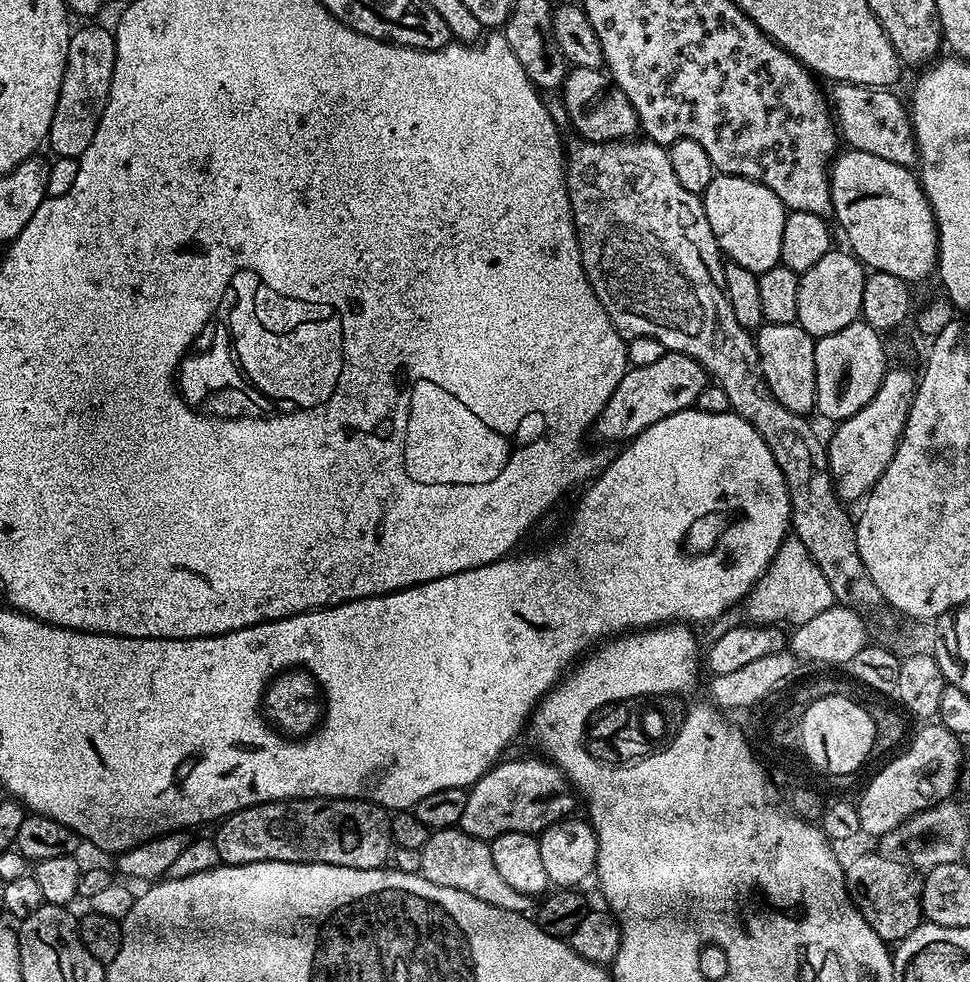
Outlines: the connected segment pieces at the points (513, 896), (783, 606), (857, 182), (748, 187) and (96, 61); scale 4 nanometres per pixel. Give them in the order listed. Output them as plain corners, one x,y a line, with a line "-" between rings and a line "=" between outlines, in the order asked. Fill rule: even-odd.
463,827
435,829
429,835
428,841
424,843
424,847
420,849
418,855
420,857
419,875
434,882
434,886
446,886
450,890
462,890
462,894
470,894
474,898
478,898
478,902
486,902
490,906
501,908
507,912
528,914
531,913
532,904
534,908
533,897
514,890
514,886
510,886
506,882
506,878
502,878
502,874
498,874
498,866
494,866
491,843
487,839
471,836
464,832
=
788,538
783,541
782,547
776,555
771,557
767,572
756,581
752,591
748,593
747,604
748,616
752,619
749,621
764,626
769,622
776,622
772,620
788,620
791,616
797,616
797,621
800,622
814,618
819,612
825,612
826,609
833,607
834,597
822,570
812,559
807,546
800,543
796,538
=
844,150
835,157
831,165
830,183
834,220
844,227
856,259
869,269
890,272
903,280
915,282
919,276
924,276
931,268
933,271
937,267
940,237
936,227
936,215
932,213
924,186
920,183
917,173
913,169
911,172
910,169
911,167
895,164
893,160
869,152
=
717,175
702,193
707,227
712,227
716,240
727,259
734,264
761,273
781,263
782,230
786,209
765,184
745,180
743,176
=
96,22
85,23
88,24
85,28
80,28
77,32
75,29
68,37
68,61
46,141
47,147
52,147
56,156
79,158
94,139
94,130
98,130
102,110
106,110
114,74
116,38
109,29
107,32
92,23

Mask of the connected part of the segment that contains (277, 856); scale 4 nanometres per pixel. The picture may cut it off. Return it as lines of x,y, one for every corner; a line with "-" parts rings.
317,798
314,800
293,800
287,805
288,808
280,816
281,805
273,802
271,804
261,804
247,811
237,812
225,819
219,825
220,833
214,836
214,843
221,861
225,865
230,864
253,864
254,862
266,862
267,860
281,860
282,862
290,862
291,864
333,864
334,866
342,866
343,868
357,868
358,870
370,870
371,868
383,868
389,863
390,852
388,856
388,848
393,847
392,829
390,827
390,816
385,809
379,804
370,804
366,800
326,800

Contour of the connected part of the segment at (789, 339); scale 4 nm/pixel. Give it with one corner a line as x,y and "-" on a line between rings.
763,323
754,332
765,382
786,410
808,414
816,406
816,340
799,323

